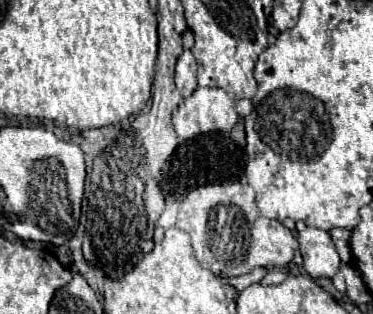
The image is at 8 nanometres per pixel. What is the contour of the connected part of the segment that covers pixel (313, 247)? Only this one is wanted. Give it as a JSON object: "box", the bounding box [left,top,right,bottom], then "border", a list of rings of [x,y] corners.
{"box":[298,227,342,279],"border":[[[306,227],[298,233],[298,243],[304,257],[304,269],[312,279],[330,279],[338,273],[342,261],[332,245],[328,231]]]}

